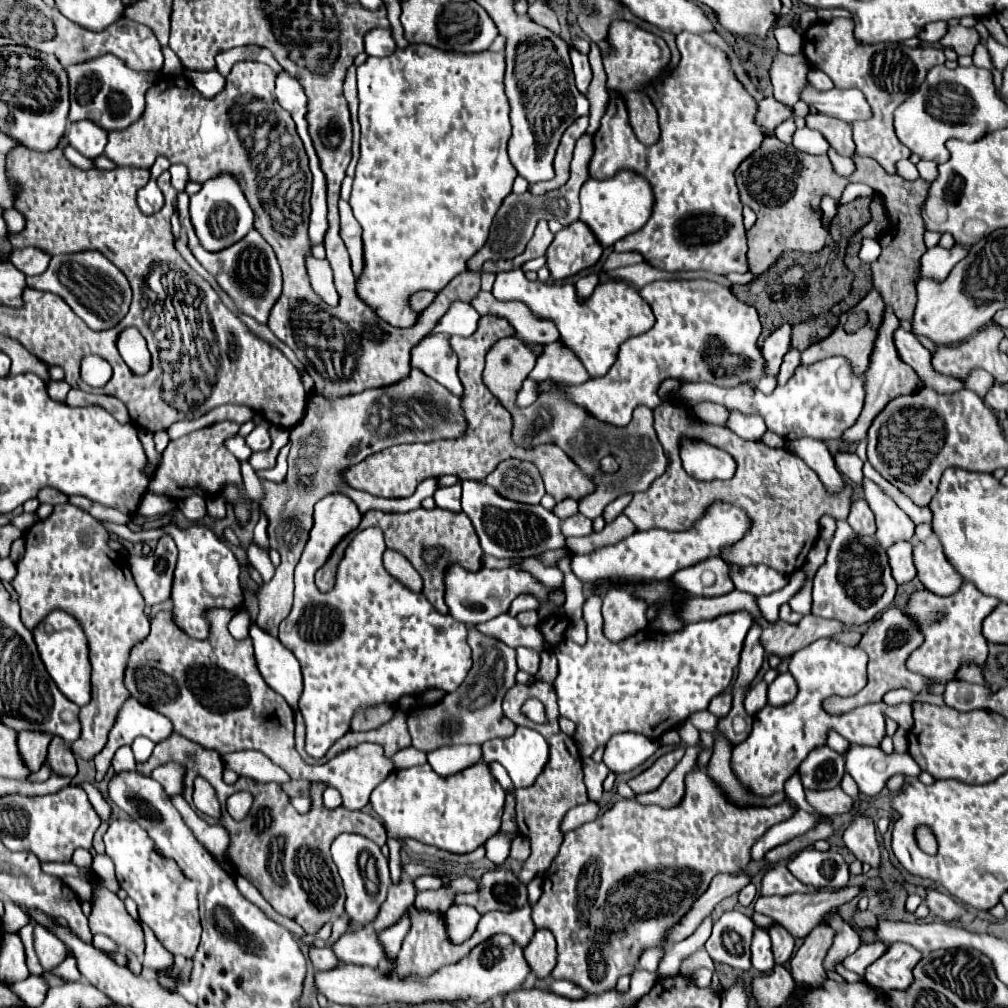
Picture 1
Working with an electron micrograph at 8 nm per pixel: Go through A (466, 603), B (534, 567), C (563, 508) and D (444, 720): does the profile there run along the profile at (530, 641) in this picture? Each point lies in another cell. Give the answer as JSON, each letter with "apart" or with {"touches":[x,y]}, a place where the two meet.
{"A":{"touches":[491,618]},"B":"apart","C":"apart","D":{"touches":[503,643]}}

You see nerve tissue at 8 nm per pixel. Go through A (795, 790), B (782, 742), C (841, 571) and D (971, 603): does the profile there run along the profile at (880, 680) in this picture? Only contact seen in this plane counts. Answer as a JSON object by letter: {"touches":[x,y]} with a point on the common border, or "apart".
{"A":"apart","B":{"touches":[856,693]},"C":{"touches":[875,616]},"D":{"touches":[916,649]}}

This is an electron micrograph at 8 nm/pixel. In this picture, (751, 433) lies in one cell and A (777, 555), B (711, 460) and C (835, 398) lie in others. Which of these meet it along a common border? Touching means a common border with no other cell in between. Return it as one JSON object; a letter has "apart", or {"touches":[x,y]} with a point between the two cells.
{"A":{"touches":[740,435]},"B":"apart","C":{"touches":[751,414]}}

